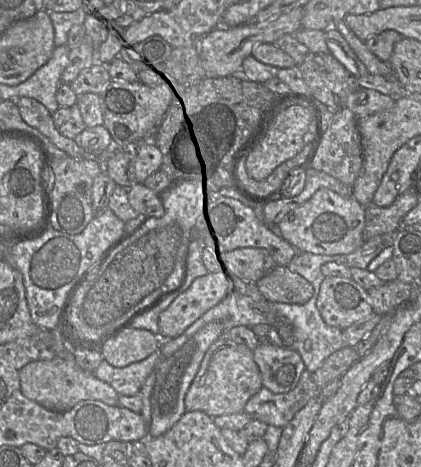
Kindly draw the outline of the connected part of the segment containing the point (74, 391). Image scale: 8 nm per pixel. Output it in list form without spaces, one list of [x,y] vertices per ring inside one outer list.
[[[55,357],[52,360],[37,360],[26,364],[19,372],[20,391],[28,399],[54,412],[65,412],[85,400],[99,400],[117,406],[119,394],[93,373],[80,368],[74,359]]]

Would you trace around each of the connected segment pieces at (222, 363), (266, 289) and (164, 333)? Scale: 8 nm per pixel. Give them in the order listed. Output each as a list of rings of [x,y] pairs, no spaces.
[[[221,336],[206,351],[199,370],[185,396],[186,412],[202,411],[211,418],[244,411],[249,399],[262,388],[253,351],[227,336]]]
[[[276,266],[257,282],[262,295],[272,302],[305,304],[313,296],[313,286],[288,266]]]
[[[222,271],[196,278],[159,315],[158,336],[161,340],[171,340],[182,335],[191,324],[233,290],[233,283]]]

